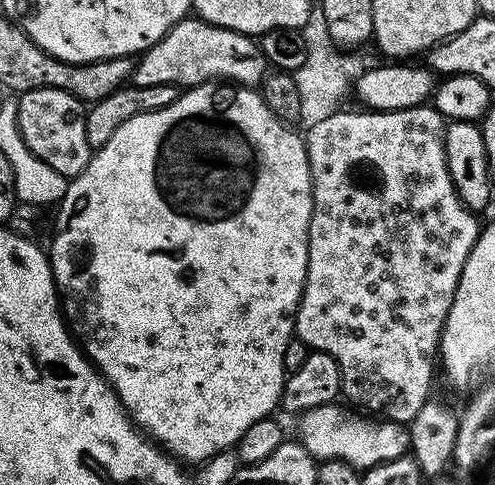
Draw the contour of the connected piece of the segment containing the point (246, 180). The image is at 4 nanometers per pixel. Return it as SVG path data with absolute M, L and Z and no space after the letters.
M213 81L200 83L197 87L187 88L166 109L158 109L141 115L131 115L118 129L114 129L114 137L106 141L106 145L95 148L92 159L86 165L82 174L76 176L68 184L63 199L58 203L60 212L56 215L56 236L52 239L52 251L50 247L50 262L52 264L52 276L56 282L56 290L60 296L65 320L76 340L80 344L85 355L91 359L97 371L107 379L108 384L116 390L116 396L122 401L122 405L132 416L132 422L159 446L163 447L169 455L185 464L196 463L203 465L219 454L235 448L240 438L256 421L262 421L273 414L275 407L281 406L280 398L284 392L284 380L286 372L283 365L283 355L286 347L294 338L296 330L296 310L300 304L300 298L306 285L306 269L308 268L308 230L310 229L310 217L312 216L312 174L308 164L308 150L304 144L304 135L296 132L295 126L283 123L264 103L263 94L259 90L233 85L228 81Z

